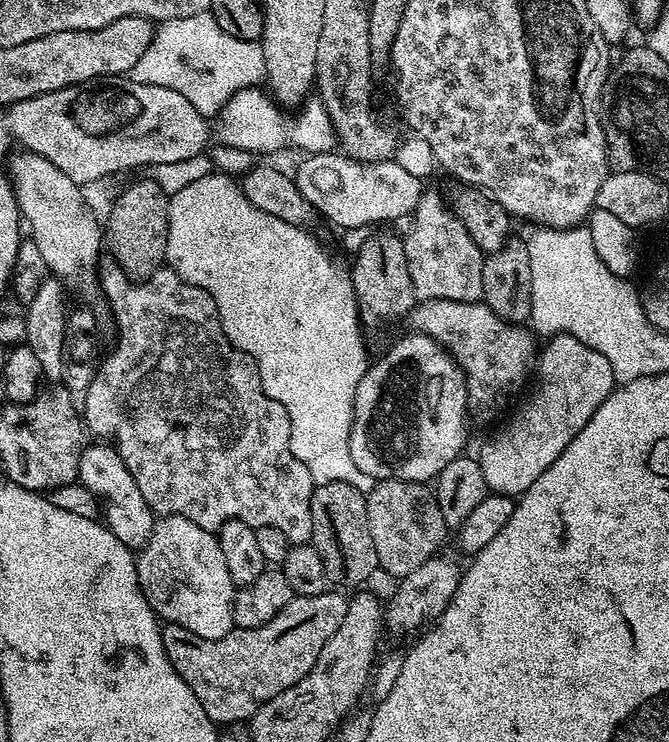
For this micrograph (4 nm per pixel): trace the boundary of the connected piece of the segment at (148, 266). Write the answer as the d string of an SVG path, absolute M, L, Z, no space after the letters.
M136 180L116 200L116 205L108 212L108 221L102 224L102 244L112 251L111 259L125 276L133 282L149 280L165 263L166 238L168 237L168 198L169 193L156 180Z

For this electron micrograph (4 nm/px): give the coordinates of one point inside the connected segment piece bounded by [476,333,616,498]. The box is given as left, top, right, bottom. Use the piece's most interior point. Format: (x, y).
(574, 380)

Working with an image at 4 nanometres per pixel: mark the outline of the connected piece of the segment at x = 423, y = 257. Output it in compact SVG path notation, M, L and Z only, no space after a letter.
M430 190L423 193L423 200L417 206L412 229L408 236L403 237L406 250L406 262L410 266L410 280L414 282L414 290L420 300L454 300L456 302L479 301L483 297L482 290L482 266L484 265L484 253L478 246L474 246L474 238L466 234L466 226L458 222L458 218L452 213L447 203L440 201L440 196Z

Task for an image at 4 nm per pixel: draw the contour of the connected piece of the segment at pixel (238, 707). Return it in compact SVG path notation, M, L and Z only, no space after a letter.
M329 590L313 596L293 595L292 601L277 616L270 618L270 622L257 628L233 627L232 631L222 638L213 640L198 638L198 634L182 626L165 623L162 628L164 649L174 670L184 679L186 686L194 690L194 698L202 702L202 710L206 710L213 724L223 726L236 724L239 720L248 722L262 705L290 690L290 686L302 682L302 678L306 678L310 670L314 670L318 654L322 654L322 646L326 646L326 642L334 638L334 630L342 626L342 618L346 614L348 600L340 597L338 593L340 592Z

